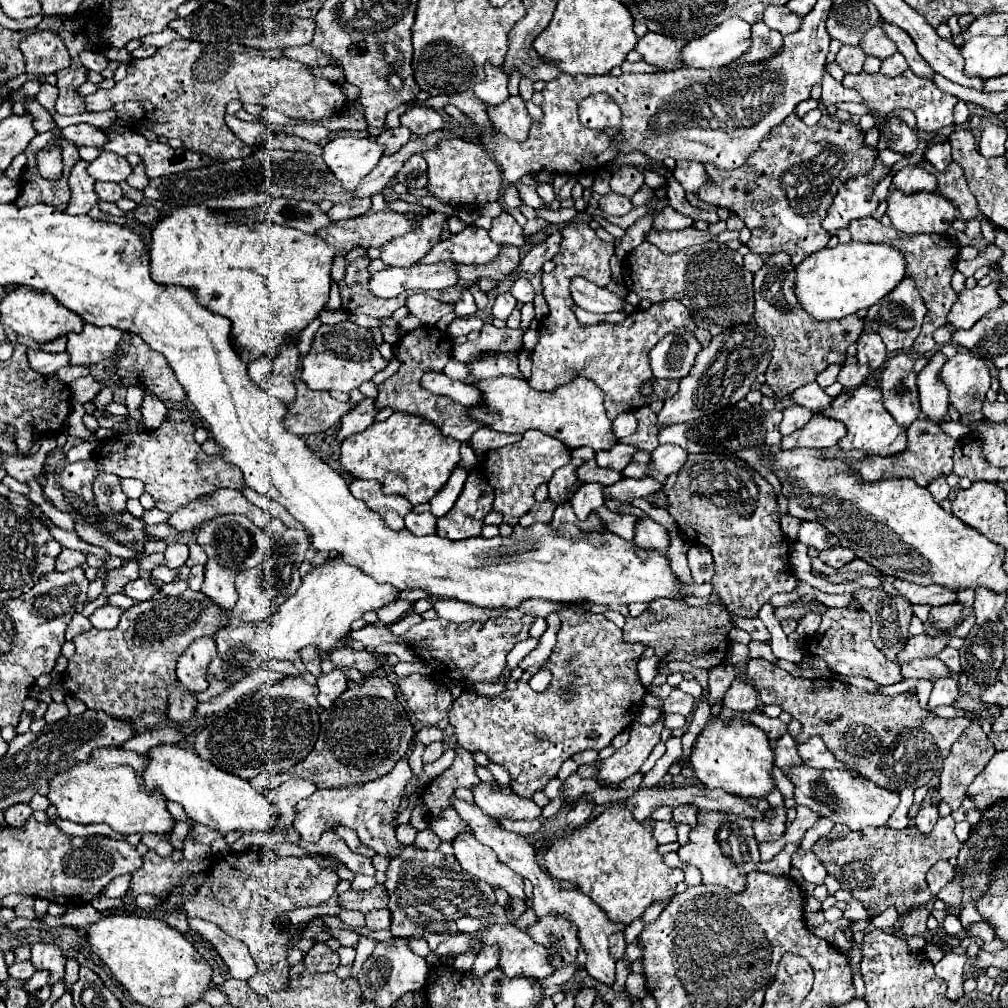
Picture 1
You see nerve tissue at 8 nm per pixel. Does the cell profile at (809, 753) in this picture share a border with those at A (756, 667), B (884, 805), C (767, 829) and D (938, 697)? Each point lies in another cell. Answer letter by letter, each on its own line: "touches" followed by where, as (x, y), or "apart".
A: touches (829, 749)
B: touches (824, 768)
C: apart
D: apart

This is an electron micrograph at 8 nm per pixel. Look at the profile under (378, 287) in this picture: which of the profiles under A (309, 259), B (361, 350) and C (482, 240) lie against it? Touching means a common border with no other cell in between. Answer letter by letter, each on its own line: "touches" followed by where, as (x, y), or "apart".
A: apart
B: apart
C: touches (438, 261)

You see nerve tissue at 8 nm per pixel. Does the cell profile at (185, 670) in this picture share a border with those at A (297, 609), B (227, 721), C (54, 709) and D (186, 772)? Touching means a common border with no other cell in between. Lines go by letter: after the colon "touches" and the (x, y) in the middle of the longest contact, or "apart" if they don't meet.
A: touches (213, 658)
B: apart
C: apart
D: apart

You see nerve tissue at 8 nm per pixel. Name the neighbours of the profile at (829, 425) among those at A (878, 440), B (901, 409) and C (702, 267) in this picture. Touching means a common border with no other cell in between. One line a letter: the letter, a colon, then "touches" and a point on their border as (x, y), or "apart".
A: touches (839, 421)
B: apart
C: apart

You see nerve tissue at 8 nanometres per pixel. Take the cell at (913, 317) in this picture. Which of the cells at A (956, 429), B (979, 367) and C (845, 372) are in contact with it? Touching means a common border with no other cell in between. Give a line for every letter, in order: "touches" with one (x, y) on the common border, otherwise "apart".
A: apart
B: apart
C: apart

